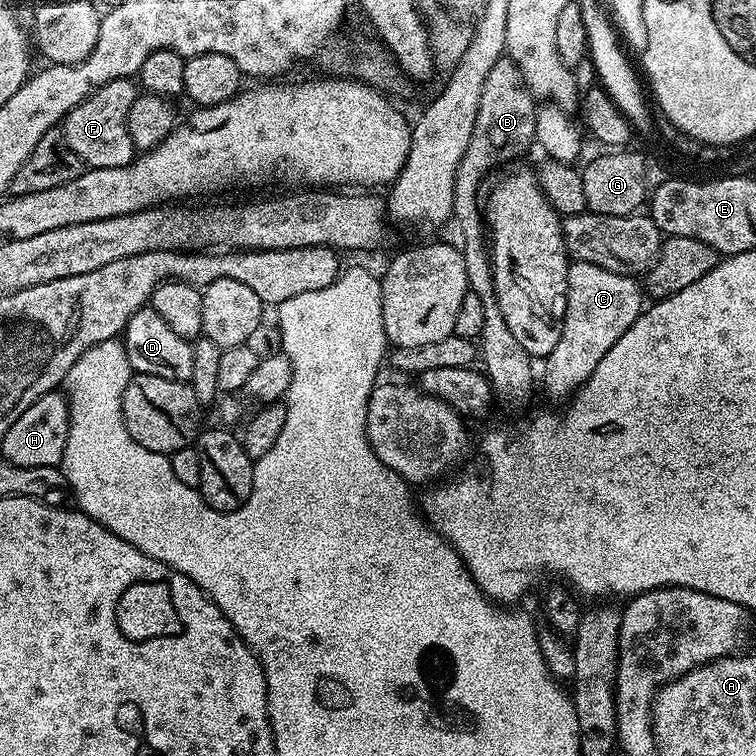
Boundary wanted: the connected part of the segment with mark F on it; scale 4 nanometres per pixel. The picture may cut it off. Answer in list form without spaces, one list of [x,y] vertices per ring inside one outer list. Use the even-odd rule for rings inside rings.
[[[135,79],[115,80],[96,89],[93,96],[74,106],[64,117],[62,131],[66,142],[88,168],[121,168],[132,163],[134,149],[126,118],[130,118],[130,106],[134,106],[137,95]]]

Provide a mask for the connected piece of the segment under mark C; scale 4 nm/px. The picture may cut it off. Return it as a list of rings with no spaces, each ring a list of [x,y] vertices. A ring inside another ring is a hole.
[[[572,260],[568,266],[568,301],[562,322],[562,334],[558,346],[550,350],[543,361],[542,384],[556,400],[567,401],[579,388],[587,384],[590,374],[606,358],[610,346],[634,326],[646,307],[640,293],[641,281],[635,276],[614,274],[614,270],[602,270],[590,262]]]

